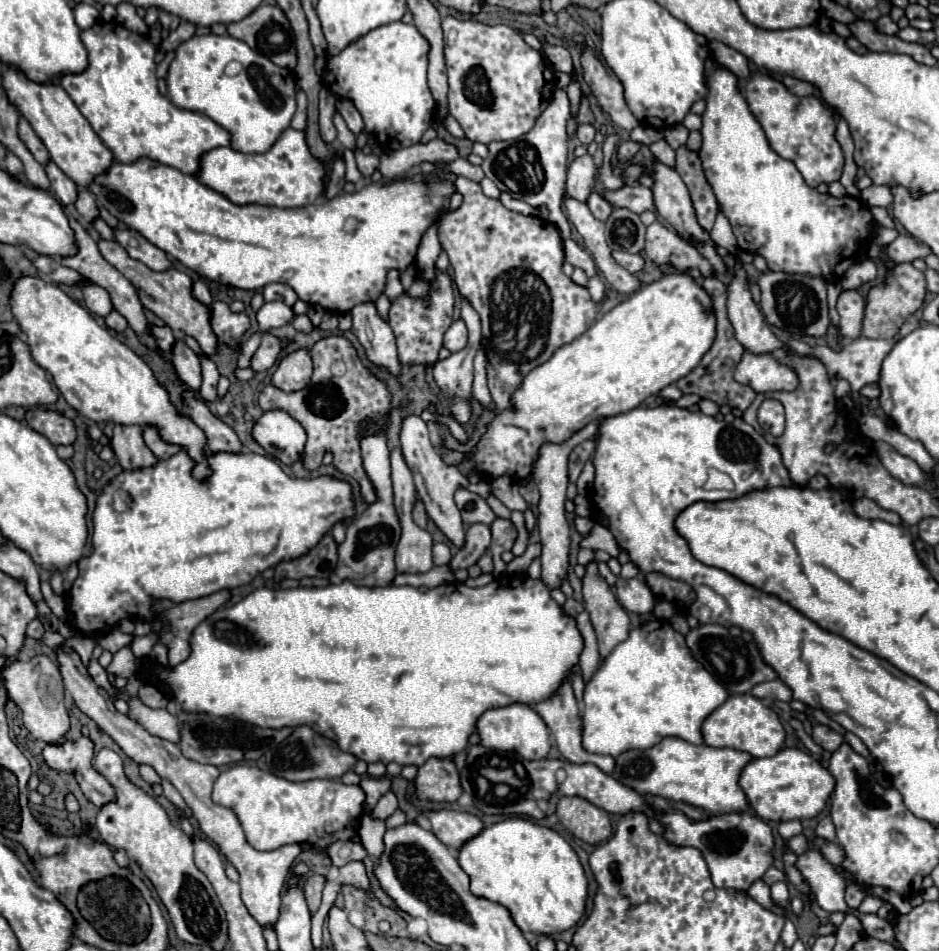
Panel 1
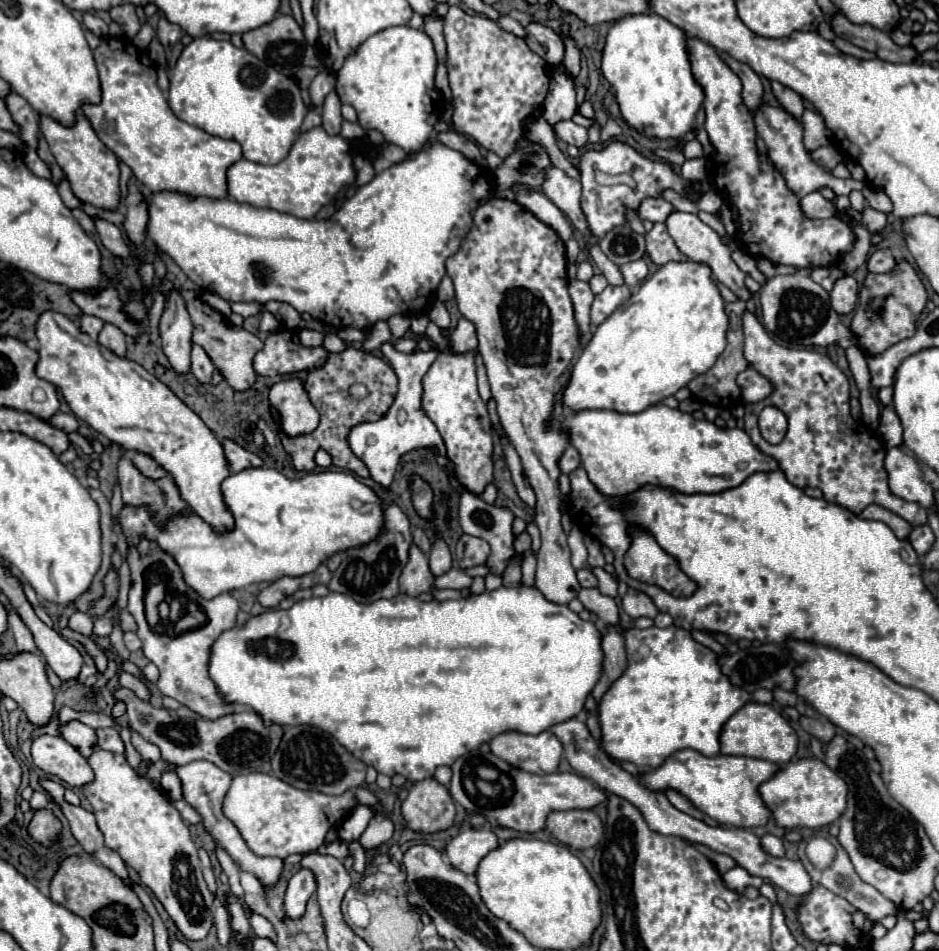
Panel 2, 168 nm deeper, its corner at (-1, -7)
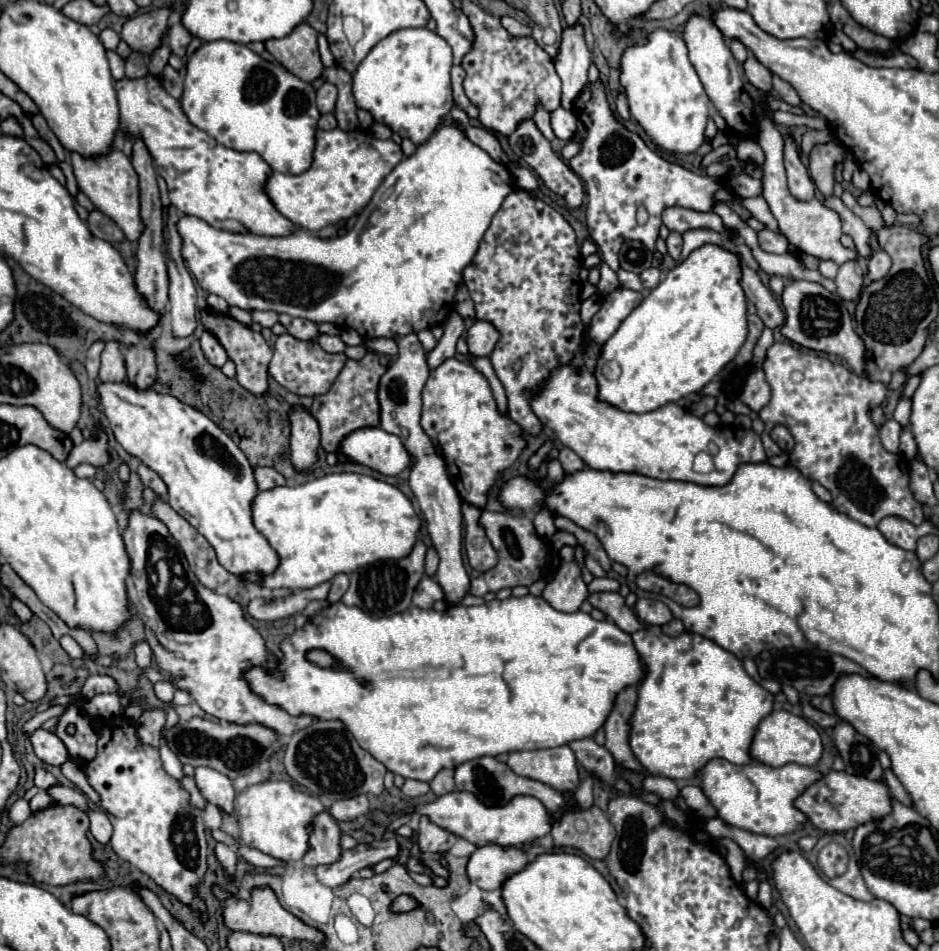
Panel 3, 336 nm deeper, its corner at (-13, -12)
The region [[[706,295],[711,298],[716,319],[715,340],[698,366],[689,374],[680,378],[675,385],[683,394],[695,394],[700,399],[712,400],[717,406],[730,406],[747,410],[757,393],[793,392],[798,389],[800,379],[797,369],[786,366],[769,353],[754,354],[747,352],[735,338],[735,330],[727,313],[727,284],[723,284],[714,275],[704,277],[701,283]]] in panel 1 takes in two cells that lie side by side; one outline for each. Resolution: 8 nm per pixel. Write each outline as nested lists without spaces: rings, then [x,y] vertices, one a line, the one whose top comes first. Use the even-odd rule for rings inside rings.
[[[714,275],[704,277],[701,283],[706,295],[711,298],[716,319],[715,340],[711,344],[710,350],[706,352],[702,360],[699,360],[698,366],[691,370],[689,374],[680,378],[675,385],[683,394],[695,394],[700,399],[712,400],[717,406],[730,406],[739,408],[741,411],[747,410],[752,405],[757,392],[754,392],[751,386],[742,385],[734,380],[733,375],[736,365],[744,354],[744,346],[735,338],[735,330],[728,318],[727,313],[727,284],[723,284]]]
[[[744,351],[733,375],[736,382],[751,386],[757,393],[793,392],[800,379],[797,369],[786,366],[769,353],[754,354]]]

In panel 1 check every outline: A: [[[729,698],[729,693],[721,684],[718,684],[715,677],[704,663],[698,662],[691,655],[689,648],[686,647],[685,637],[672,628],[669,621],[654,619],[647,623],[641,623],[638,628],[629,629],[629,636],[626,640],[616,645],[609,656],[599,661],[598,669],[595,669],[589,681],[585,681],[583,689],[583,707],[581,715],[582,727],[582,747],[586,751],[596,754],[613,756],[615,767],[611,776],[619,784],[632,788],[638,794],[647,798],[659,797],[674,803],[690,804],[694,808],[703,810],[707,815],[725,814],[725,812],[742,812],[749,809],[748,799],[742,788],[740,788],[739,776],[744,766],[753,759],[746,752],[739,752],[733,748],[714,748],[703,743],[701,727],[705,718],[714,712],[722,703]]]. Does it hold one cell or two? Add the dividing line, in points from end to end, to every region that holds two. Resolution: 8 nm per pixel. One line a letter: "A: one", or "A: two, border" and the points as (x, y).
A: two, border (702, 743), (691, 743), (681, 737), (670, 735), (649, 747), (622, 751), (614, 758)

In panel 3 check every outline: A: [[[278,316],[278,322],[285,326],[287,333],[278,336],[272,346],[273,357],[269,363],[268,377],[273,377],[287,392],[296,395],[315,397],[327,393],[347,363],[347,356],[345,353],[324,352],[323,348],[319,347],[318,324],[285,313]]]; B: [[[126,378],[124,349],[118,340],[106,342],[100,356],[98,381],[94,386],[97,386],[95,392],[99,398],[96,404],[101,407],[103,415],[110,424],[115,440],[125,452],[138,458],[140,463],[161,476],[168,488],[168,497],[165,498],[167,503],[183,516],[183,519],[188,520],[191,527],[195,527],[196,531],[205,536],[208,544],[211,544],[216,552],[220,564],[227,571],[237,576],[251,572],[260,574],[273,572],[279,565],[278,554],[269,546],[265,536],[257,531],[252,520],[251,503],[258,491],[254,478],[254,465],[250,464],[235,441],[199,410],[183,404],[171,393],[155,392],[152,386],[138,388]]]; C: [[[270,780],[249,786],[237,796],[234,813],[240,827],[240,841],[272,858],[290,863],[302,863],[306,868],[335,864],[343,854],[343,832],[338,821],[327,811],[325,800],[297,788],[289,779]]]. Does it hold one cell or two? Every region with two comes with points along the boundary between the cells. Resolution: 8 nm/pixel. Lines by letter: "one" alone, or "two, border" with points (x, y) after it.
A: two, border (287, 333), (303, 340), (316, 340)
B: two, border (126, 379), (120, 381), (98, 381)
C: two, border (326, 811), (320, 812), (312, 820), (308, 839), (310, 847), (300, 862)

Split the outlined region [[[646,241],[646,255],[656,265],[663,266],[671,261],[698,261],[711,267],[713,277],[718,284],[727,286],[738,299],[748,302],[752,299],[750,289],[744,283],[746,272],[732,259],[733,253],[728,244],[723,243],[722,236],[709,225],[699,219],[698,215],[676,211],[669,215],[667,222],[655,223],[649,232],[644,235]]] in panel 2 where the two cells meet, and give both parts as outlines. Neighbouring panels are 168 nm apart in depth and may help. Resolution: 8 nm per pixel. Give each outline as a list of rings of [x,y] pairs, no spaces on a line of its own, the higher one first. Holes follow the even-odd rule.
[[[675,210],[675,212],[669,215],[665,226],[667,226],[668,233],[671,235],[671,238],[673,238],[677,249],[679,249],[683,255],[686,255],[688,260],[709,265],[713,277],[717,280],[718,284],[723,283],[723,285],[731,289],[741,301],[748,302],[752,299],[752,293],[750,289],[746,287],[746,283],[744,283],[746,272],[732,259],[733,253],[728,249],[728,244],[723,243],[722,236],[719,236],[709,225],[703,223],[697,214],[682,213],[679,210]]]
[[[655,223],[644,235],[646,255],[656,265],[663,266],[671,261],[686,261],[688,258],[677,249],[673,238],[669,235],[665,223]]]

